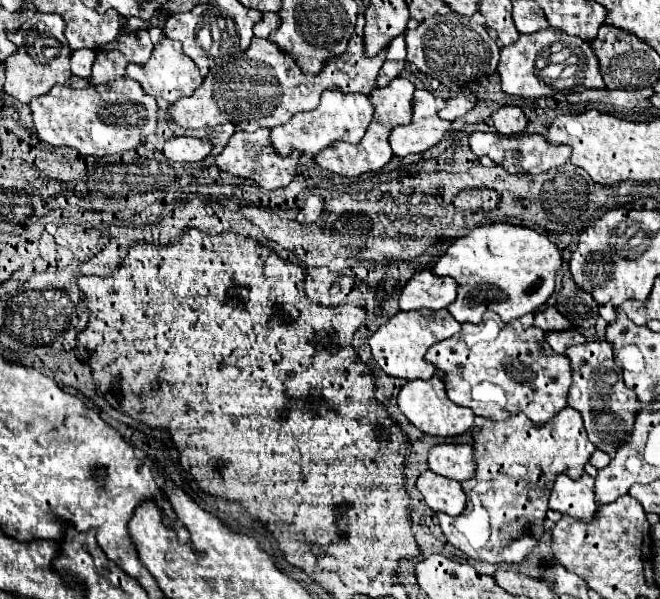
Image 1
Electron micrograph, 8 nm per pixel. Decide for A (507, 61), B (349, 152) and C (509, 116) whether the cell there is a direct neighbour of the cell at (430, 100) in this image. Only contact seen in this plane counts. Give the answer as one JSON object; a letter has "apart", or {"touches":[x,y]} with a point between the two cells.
{"A":"apart","B":{"touches":[402,125]},"C":"apart"}

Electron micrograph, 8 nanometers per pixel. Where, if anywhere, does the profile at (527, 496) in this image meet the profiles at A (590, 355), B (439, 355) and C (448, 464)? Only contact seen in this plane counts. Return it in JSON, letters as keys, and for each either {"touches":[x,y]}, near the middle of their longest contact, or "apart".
{"A":{"touches":[583,425]},"B":{"touches":[523,414]},"C":{"touches":[474,463]}}

